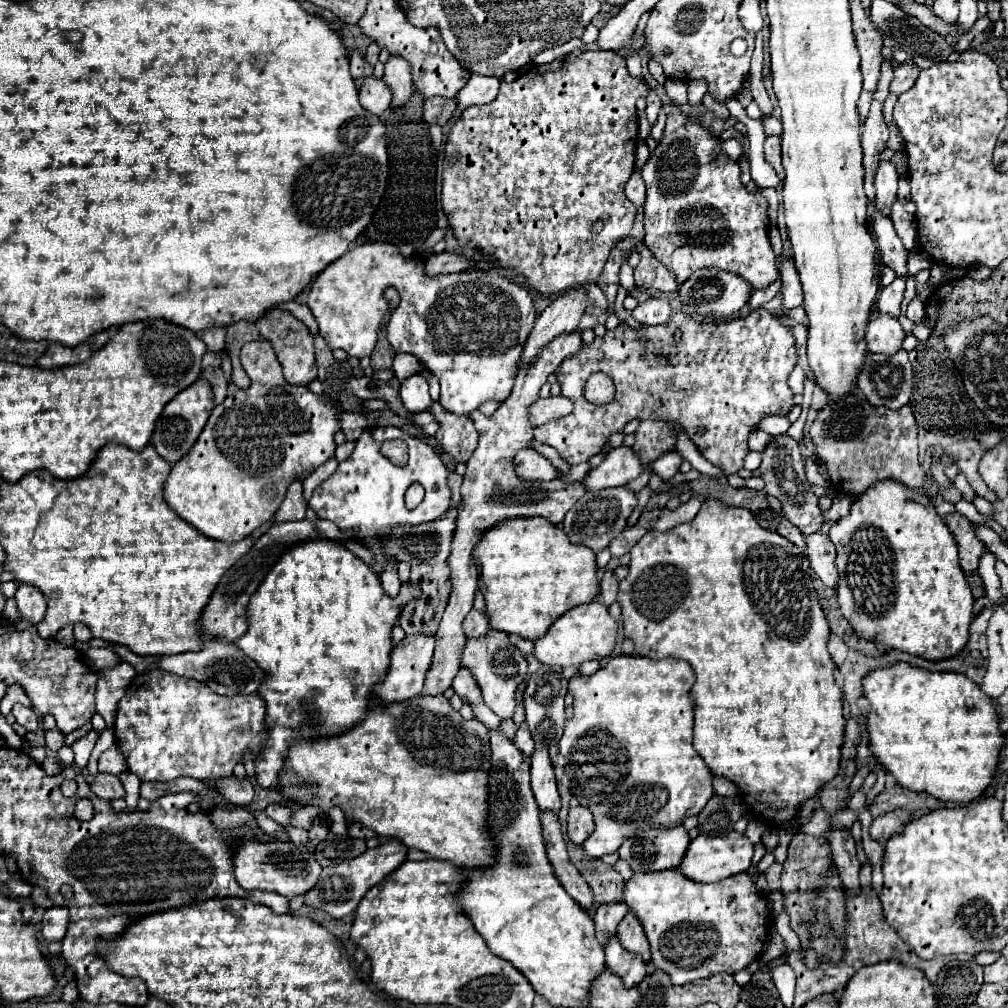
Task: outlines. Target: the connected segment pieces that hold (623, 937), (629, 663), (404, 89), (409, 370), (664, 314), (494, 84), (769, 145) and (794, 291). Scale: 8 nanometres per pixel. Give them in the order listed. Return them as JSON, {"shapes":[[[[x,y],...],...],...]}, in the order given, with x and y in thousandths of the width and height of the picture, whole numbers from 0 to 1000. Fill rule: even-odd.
{"shapes":[[[[622,905],[622,909],[616,913],[614,921],[612,921],[612,931],[618,937],[618,940],[636,946],[640,954],[646,954],[646,946],[644,946],[644,935],[638,927],[638,921],[634,917],[634,913],[628,909],[628,905]]],[[[608,651],[602,661],[586,671],[570,669],[564,675],[568,690],[568,712],[561,718],[555,746],[561,752],[561,766],[566,772],[566,786],[576,800],[584,802],[590,813],[590,823],[576,837],[584,851],[608,847],[614,839],[636,823],[668,821],[682,810],[693,808],[707,790],[705,764],[689,746],[688,734],[688,698],[684,685],[689,677],[688,663],[680,655],[658,653],[646,655],[640,651]]],[[[386,58],[386,62],[382,63],[380,79],[390,93],[388,107],[396,107],[396,103],[404,101],[404,95],[410,95],[408,67],[400,58]]],[[[396,351],[392,353],[392,361],[390,361],[390,367],[392,367],[392,373],[396,377],[408,373],[408,371],[414,371],[420,363],[416,361],[416,357],[412,353],[406,353],[406,351]]],[[[648,296],[634,302],[628,308],[628,315],[636,321],[662,321],[662,317],[666,315],[666,304],[660,296]]],[[[469,73],[465,77],[465,81],[461,83],[461,87],[453,93],[455,99],[455,109],[465,107],[465,105],[477,105],[477,103],[485,103],[491,99],[495,89],[495,77],[487,77],[487,75],[473,75]]],[[[761,137],[759,139],[759,159],[769,167],[771,175],[777,179],[777,165],[775,165],[775,139],[773,137]]],[[[775,254],[775,296],[777,296],[777,306],[789,306],[797,304],[797,288],[793,280],[793,272],[789,268],[789,262],[783,254]]]]}

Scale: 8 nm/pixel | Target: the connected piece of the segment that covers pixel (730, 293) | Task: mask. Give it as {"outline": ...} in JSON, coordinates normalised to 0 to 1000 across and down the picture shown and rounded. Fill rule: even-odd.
{"outline":[[[697,266],[680,278],[672,292],[674,292],[674,300],[678,300],[678,306],[684,312],[699,312],[699,313],[703,312],[707,315],[725,315],[741,302],[745,294],[745,286],[731,272],[725,272],[713,266]]]}

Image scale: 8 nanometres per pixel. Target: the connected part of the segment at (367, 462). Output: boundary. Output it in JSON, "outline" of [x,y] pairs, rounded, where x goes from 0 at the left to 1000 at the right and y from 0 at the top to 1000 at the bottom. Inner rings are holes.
{"outline":[[[380,423],[380,425],[372,425],[372,427],[362,427],[356,433],[354,442],[348,448],[348,452],[344,456],[336,458],[330,472],[326,472],[322,478],[318,478],[313,484],[313,488],[307,496],[307,504],[313,506],[313,510],[316,514],[324,514],[324,516],[332,518],[342,528],[352,528],[354,532],[364,532],[362,544],[370,550],[370,565],[374,569],[380,569],[382,563],[394,563],[396,558],[388,556],[388,552],[380,552],[380,548],[376,548],[374,540],[380,540],[380,536],[376,536],[376,532],[372,532],[372,528],[388,526],[394,522],[416,522],[416,520],[422,520],[422,518],[428,518],[432,514],[439,512],[441,506],[445,504],[443,464],[439,462],[436,450],[426,440],[422,440],[416,435],[406,433],[398,425]],[[390,435],[402,437],[406,442],[406,458],[402,462],[392,462],[378,450],[378,440],[382,437],[390,437]],[[410,478],[416,478],[422,484],[422,496],[412,506],[406,506],[400,498],[400,492]]]}

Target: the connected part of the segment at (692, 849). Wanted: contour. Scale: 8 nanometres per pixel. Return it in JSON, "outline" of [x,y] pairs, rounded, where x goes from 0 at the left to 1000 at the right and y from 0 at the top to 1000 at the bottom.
{"outline":[[[723,825],[719,829],[693,827],[689,833],[686,833],[682,841],[682,849],[678,849],[678,857],[674,859],[674,863],[688,875],[703,877],[703,875],[713,875],[727,867],[739,865],[745,859],[745,851],[747,851],[747,837],[739,827],[733,827],[733,825]]]}

